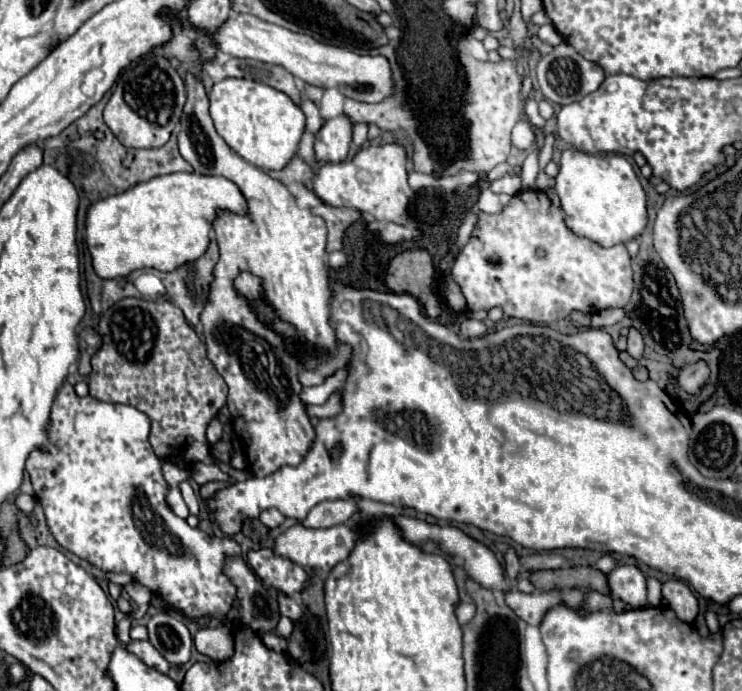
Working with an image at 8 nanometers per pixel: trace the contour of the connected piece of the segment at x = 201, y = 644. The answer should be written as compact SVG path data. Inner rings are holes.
M229 626L201 628L193 640L197 652L209 656L213 662L223 662L233 656L233 630Z

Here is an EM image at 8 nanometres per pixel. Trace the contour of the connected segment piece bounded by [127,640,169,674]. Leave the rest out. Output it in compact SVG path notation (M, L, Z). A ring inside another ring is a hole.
M131 640L127 644L127 652L139 656L139 660L143 660L147 666L159 670L161 674L167 674L167 670L169 670L169 662L153 648L153 644L149 640Z

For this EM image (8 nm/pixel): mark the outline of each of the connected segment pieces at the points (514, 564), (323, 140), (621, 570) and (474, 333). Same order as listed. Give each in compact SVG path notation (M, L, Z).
M509 548L507 554L505 554L505 574L507 574L511 580L515 580L515 578L517 578L517 572L519 572L519 566L521 566L519 554L515 552L515 548Z
M345 114L325 120L325 124L315 134L317 160L327 160L327 162L345 160L351 144L351 132L353 124L351 120L347 120Z
M617 566L609 576L609 596L615 600L623 600L633 608L641 608L647 604L647 582L637 566Z
M465 320L461 322L459 326L459 336L461 338L479 338L485 334L485 324L483 322L477 322L477 320Z

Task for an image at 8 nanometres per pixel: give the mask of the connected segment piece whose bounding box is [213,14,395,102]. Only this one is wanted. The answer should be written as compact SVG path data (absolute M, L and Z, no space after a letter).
M235 14L231 16L219 32L213 36L213 42L219 46L223 54L235 58L253 58L267 64L279 64L295 78L319 86L319 88L335 88L343 96L359 100L359 102L379 102L391 96L391 66L385 56L357 54L349 48L339 48L333 44L325 44L307 34L297 34L277 24L269 24L253 14Z

